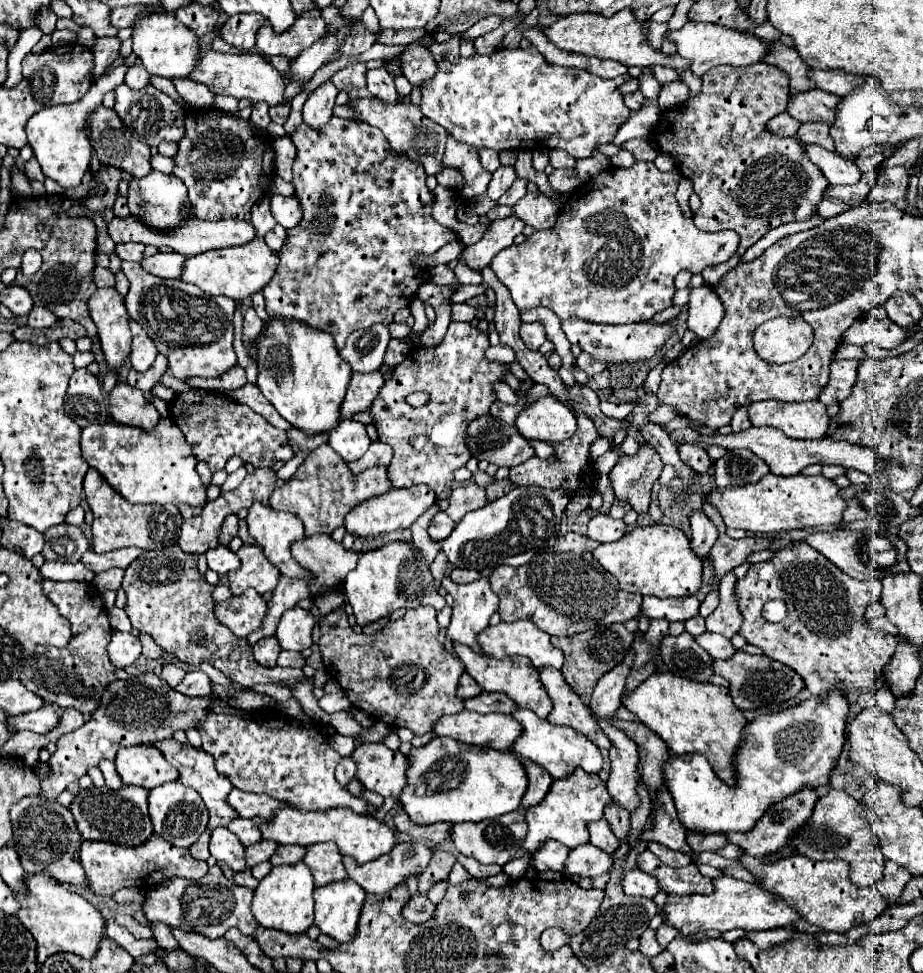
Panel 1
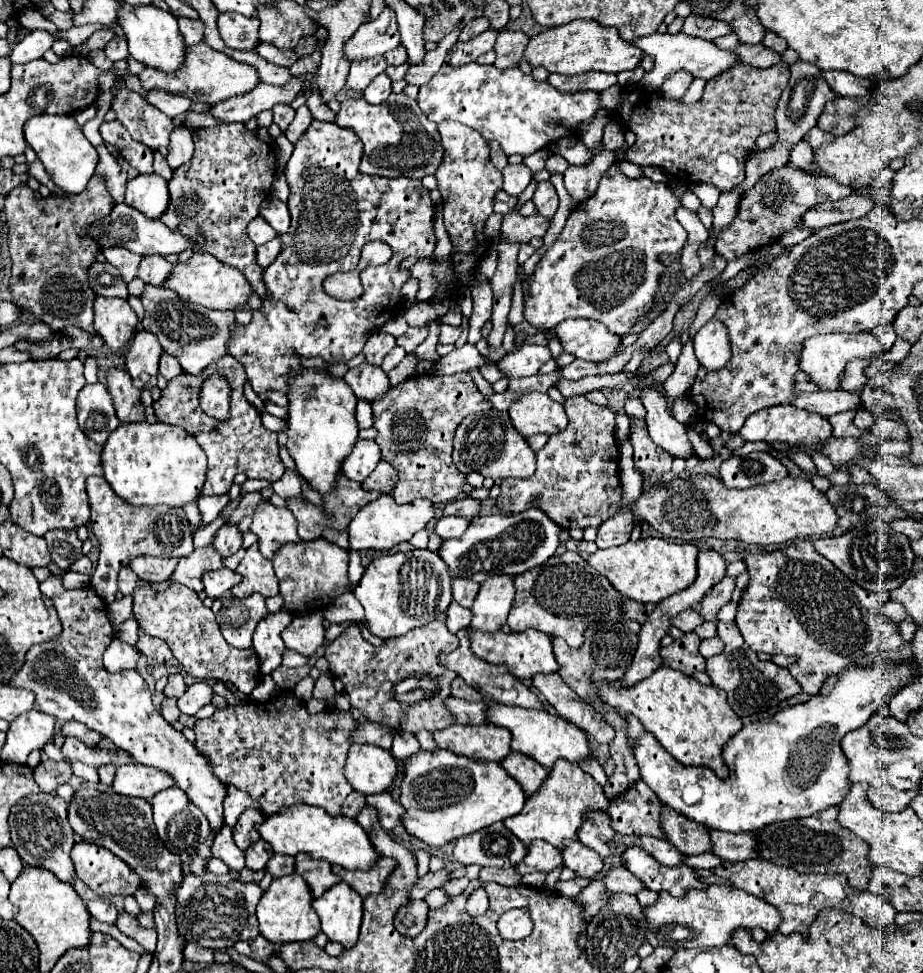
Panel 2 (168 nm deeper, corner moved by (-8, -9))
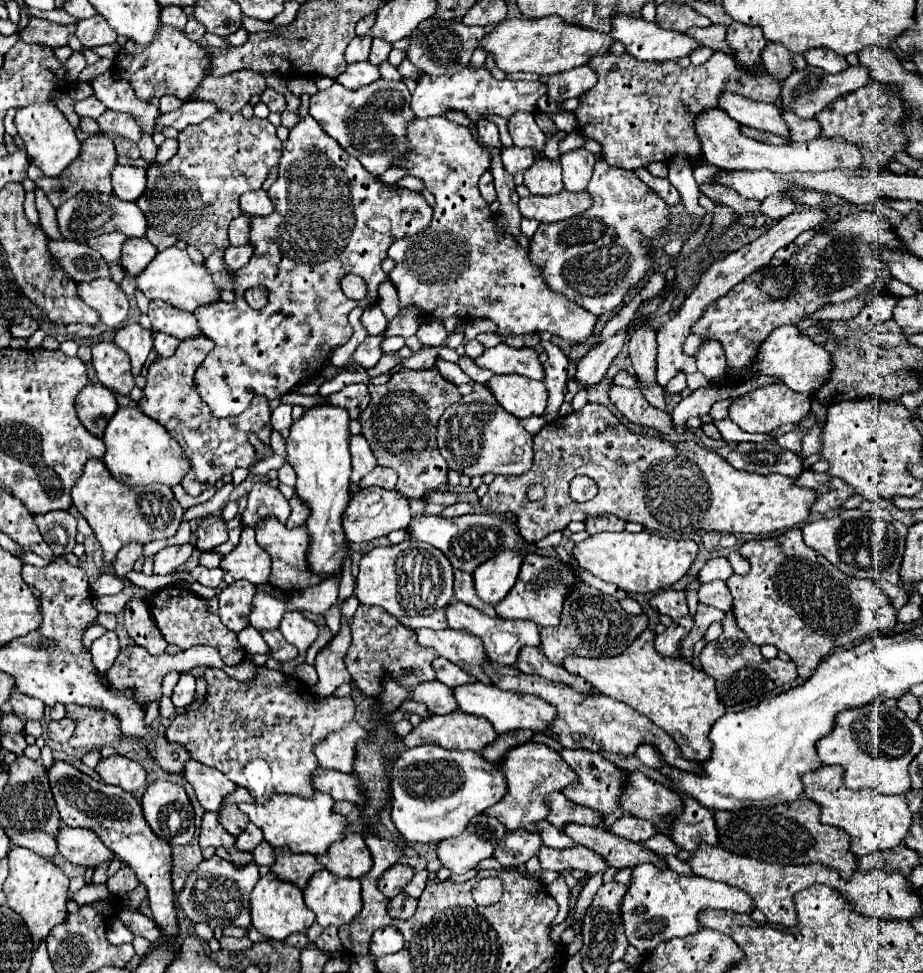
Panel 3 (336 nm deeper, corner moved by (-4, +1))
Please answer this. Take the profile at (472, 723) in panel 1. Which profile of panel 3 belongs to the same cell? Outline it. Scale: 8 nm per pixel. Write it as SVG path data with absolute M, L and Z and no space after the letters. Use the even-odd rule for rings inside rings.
M458 710L454 714L430 716L428 720L422 720L408 736L404 736L404 744L408 748L438 744L448 750L482 752L488 744L492 744L492 740L496 740L496 736L498 734L488 720Z

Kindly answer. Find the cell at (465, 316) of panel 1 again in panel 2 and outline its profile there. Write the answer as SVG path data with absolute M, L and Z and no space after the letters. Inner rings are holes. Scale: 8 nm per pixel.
M440 324L440 338L438 338L438 342L440 344L454 344L460 334L462 334L462 328Z

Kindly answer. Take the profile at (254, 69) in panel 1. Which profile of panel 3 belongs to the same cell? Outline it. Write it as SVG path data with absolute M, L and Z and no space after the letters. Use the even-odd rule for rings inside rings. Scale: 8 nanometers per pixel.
M162 26L156 42L148 46L138 46L132 44L132 40L128 40L126 46L116 54L112 72L128 80L140 100L172 94L182 102L186 102L192 98L194 90L200 86L204 76L208 76L210 68L212 68L212 58L202 44L190 40L184 30Z

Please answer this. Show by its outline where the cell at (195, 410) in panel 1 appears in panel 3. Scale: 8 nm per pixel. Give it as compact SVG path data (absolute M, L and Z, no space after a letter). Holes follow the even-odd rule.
M200 336L196 340L180 342L178 350L168 360L160 360L158 356L158 360L148 368L144 398L138 402L138 408L146 416L156 418L156 422L166 426L172 438L176 438L178 444L182 444L184 452L190 456L192 468L188 476L184 476L182 486L192 496L198 496L206 488L214 486L218 480L222 480L224 474L230 474L234 468L238 466L248 468L258 460L256 450L250 446L246 438L250 430L256 432L256 436L262 440L264 446L270 446L270 434L272 434L268 400L264 400L262 396L256 396L250 402L248 410L244 410L240 416L230 418L214 418L210 408L200 400L200 396L194 390L192 376L194 370L198 368L198 362L202 362L208 356L212 346L214 346L212 340Z

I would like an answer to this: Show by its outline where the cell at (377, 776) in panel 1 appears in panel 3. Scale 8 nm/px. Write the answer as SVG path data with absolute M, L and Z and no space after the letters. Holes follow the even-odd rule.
M356 722L348 724L348 728L328 736L324 744L318 744L316 758L322 768L336 770L344 774L354 774L354 762L356 762L356 748L360 742L368 740L368 732L358 726Z

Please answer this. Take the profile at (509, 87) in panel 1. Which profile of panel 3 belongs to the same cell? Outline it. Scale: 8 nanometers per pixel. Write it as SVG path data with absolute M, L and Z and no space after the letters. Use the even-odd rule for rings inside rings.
M466 66L460 72L452 76L432 76L432 74L422 74L416 82L416 90L412 94L412 112L416 118L430 118L438 114L448 114L448 112L462 112L466 118L472 122L488 120L490 114L502 116L502 118L512 118L516 112L530 112L534 114L540 96L548 92L546 84L534 80L496 80L486 66L474 68Z

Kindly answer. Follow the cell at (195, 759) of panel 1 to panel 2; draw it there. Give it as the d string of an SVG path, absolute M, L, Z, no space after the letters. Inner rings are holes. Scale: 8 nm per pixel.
M50 576L44 582L40 582L40 590L44 596L48 596L52 600L52 604L58 612L60 624L62 624L62 634L56 642L48 642L48 646L32 646L32 650L28 650L24 666L14 674L14 678L10 678L10 684L32 690L36 694L36 708L40 712L46 712L46 714L66 720L66 722L68 720L82 722L90 730L96 730L98 734L110 738L118 748L126 750L138 764L152 766L152 768L172 776L176 786L186 792L186 796L204 812L210 826L218 832L224 826L222 800L226 796L226 786L220 784L220 780L212 774L212 770L208 766L208 758L198 754L198 750L182 736L182 732L176 732L160 716L160 712L154 708L154 704L150 700L148 684L136 670L110 674L102 668L102 654L114 638L114 628L106 614L106 602L92 588L66 590L58 576Z

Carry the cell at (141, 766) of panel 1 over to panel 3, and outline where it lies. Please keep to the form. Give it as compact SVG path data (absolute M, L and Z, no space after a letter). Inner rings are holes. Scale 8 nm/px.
M114 754L106 760L100 760L100 764L96 766L96 772L100 774L100 778L106 784L120 786L126 792L136 792L148 784L146 770L142 768L142 764L138 764L130 758L124 758L120 754Z

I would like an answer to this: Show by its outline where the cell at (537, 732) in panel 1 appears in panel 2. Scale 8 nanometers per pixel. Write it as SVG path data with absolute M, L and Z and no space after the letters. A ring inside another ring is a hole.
M486 702L486 706L488 706L486 722L510 730L512 750L528 754L530 758L536 758L536 762L540 762L544 768L552 768L558 758L578 762L590 756L586 734L578 726L566 722L564 718L556 714L548 714L546 710L526 710L526 708L516 708L516 706L504 706L496 702Z

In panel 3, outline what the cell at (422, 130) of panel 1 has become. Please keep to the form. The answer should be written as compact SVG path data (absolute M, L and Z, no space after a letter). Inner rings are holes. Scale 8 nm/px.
M376 80L360 90L348 90L342 84L334 82L328 90L320 90L310 96L310 116L320 122L324 132L338 140L338 144L350 154L356 156L368 172L380 176L396 160L404 160L410 154L408 124L414 120L410 110L410 92L406 84Z

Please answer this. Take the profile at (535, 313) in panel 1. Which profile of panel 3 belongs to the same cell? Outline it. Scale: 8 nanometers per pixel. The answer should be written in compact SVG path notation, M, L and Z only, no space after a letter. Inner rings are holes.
M588 402L584 408L568 416L560 416L556 422L546 424L534 436L532 470L522 476L496 476L486 496L480 500L480 506L486 514L500 514L500 516L504 512L516 514L522 536L526 540L538 542L550 532L564 530L572 520L586 520L590 516L600 516L604 512L616 514L626 522L640 522L648 530L664 538L676 538L676 540L682 538L684 532L694 532L694 530L768 536L778 530L786 530L806 522L814 502L816 502L816 492L798 486L796 478L788 478L780 474L760 476L760 474L748 474L744 470L736 470L728 466L726 460L720 458L716 452L698 446L696 442L670 444L658 438L650 440L648 436L632 434L628 428L624 428L618 422L618 418L608 410L608 406ZM578 474L588 476L598 484L598 494L584 504L576 504L568 494L568 484ZM534 482L546 486L546 496L538 502L526 500L526 488Z

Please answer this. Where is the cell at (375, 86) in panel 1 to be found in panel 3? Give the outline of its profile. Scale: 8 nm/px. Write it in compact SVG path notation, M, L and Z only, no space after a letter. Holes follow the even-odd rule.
M358 62L358 64L350 64L346 68L346 72L336 78L336 82L340 82L346 88L356 90L356 88L372 84L372 80L378 80L378 78L380 78L378 66L374 66L370 62Z

